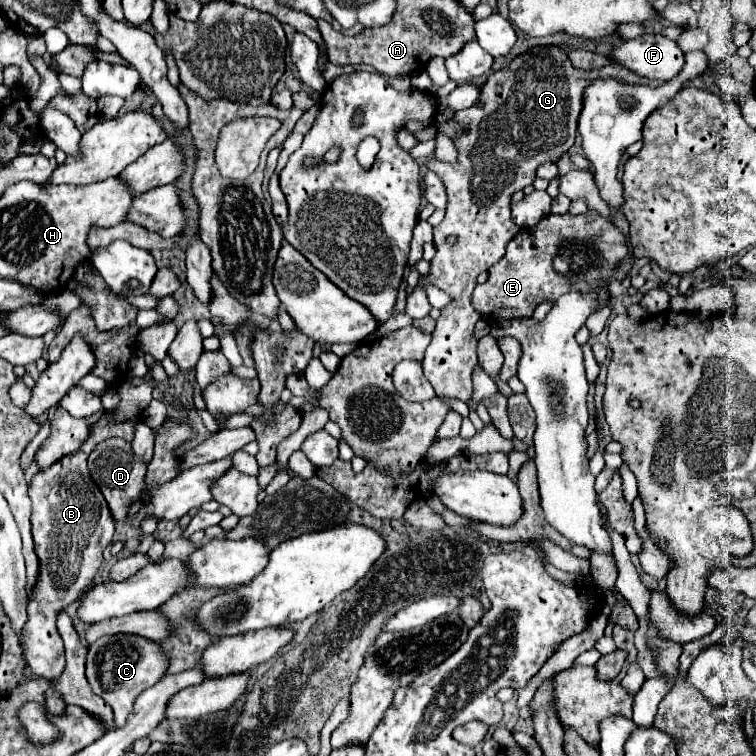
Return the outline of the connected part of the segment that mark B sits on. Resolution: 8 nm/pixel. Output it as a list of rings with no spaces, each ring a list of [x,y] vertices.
[[[106,410],[92,426],[92,436],[80,446],[80,450],[56,460],[50,468],[36,472],[28,488],[28,496],[32,500],[32,536],[40,558],[40,576],[28,602],[28,620],[22,628],[20,646],[30,672],[46,678],[48,682],[58,678],[64,670],[64,646],[56,630],[56,614],[88,590],[102,564],[102,554],[114,536],[112,514],[102,492],[98,488],[88,488],[90,474],[86,466],[88,454],[102,440],[118,436],[132,442],[134,428],[142,422],[142,416],[116,422],[114,414],[116,410]]]

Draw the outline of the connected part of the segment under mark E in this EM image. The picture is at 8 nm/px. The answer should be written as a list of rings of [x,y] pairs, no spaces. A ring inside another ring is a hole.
[[[588,210],[586,214],[552,214],[540,220],[534,228],[520,230],[510,244],[506,246],[504,258],[488,270],[486,284],[478,284],[472,294],[472,304],[480,312],[480,318],[486,322],[498,320],[514,320],[514,318],[530,318],[534,308],[542,300],[558,300],[566,292],[594,292],[598,288],[598,280],[606,278],[610,284],[616,276],[616,266],[628,254],[628,246],[624,244],[624,234],[614,226],[614,222],[602,218],[598,212]]]

